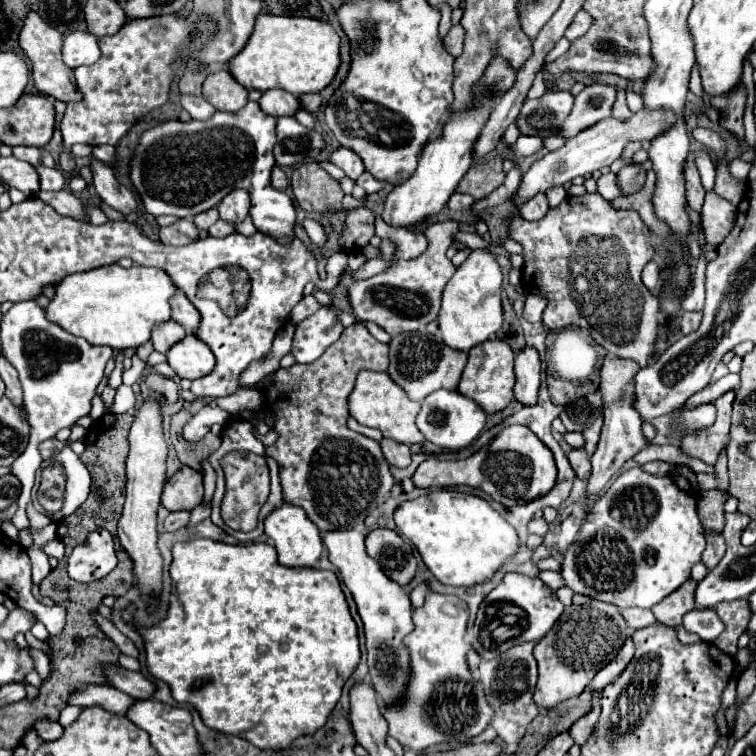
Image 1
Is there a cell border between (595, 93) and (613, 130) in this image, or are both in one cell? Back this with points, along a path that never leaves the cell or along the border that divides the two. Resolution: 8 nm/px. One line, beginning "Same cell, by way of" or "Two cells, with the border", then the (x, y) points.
Two cells, with the border (566, 140), (578, 135), (587, 127), (597, 123), (597, 121), (611, 116)

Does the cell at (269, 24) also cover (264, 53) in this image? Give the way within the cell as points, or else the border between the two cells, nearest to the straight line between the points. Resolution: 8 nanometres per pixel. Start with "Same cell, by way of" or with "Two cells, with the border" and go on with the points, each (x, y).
Same cell, by way of (272, 39)

